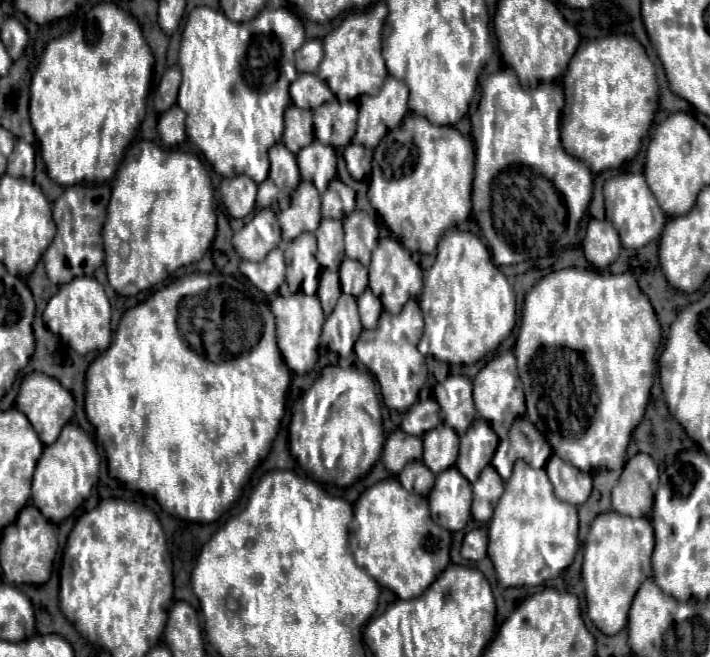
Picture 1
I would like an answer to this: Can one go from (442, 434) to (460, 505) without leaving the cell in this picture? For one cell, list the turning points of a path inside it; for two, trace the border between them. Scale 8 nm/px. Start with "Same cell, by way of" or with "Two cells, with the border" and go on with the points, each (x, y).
Two cells, with the border (435, 475), (438, 475), (440, 474), (440, 472), (444, 472), (445, 469), (451, 468), (455, 465)

